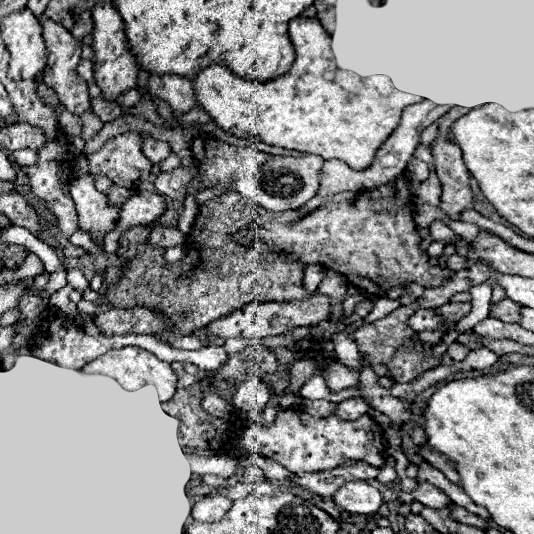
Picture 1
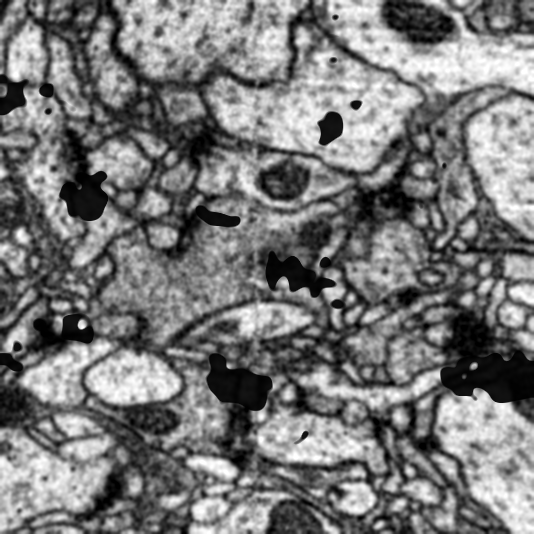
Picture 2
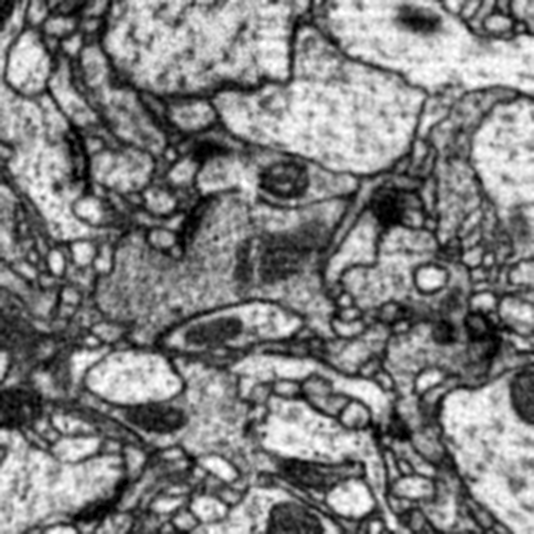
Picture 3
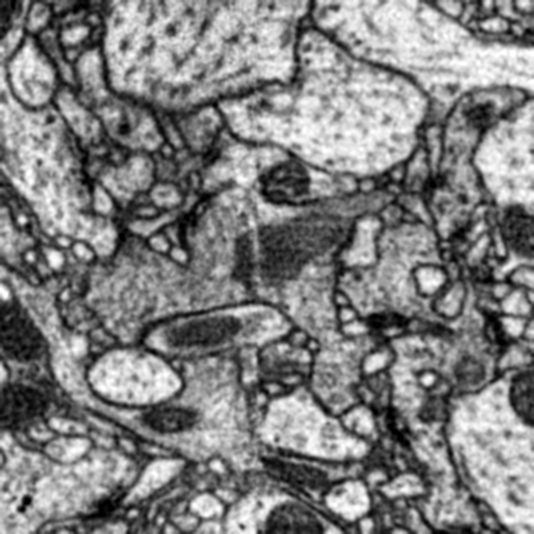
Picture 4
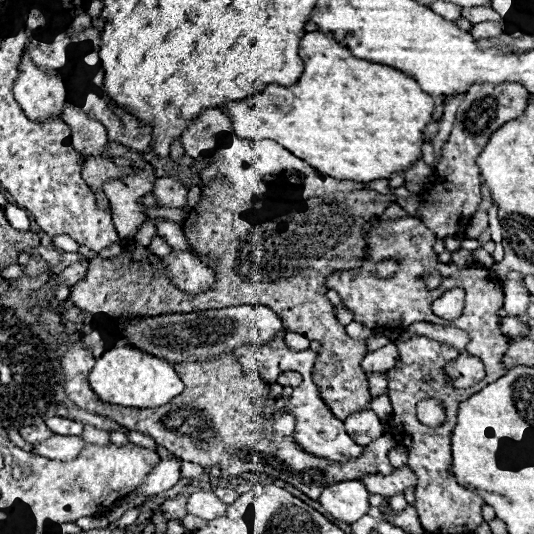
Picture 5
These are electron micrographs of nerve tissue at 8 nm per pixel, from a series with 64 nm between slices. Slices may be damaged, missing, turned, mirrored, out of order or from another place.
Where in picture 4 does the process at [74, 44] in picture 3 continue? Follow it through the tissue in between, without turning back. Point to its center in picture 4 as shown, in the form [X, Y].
[72, 38]

